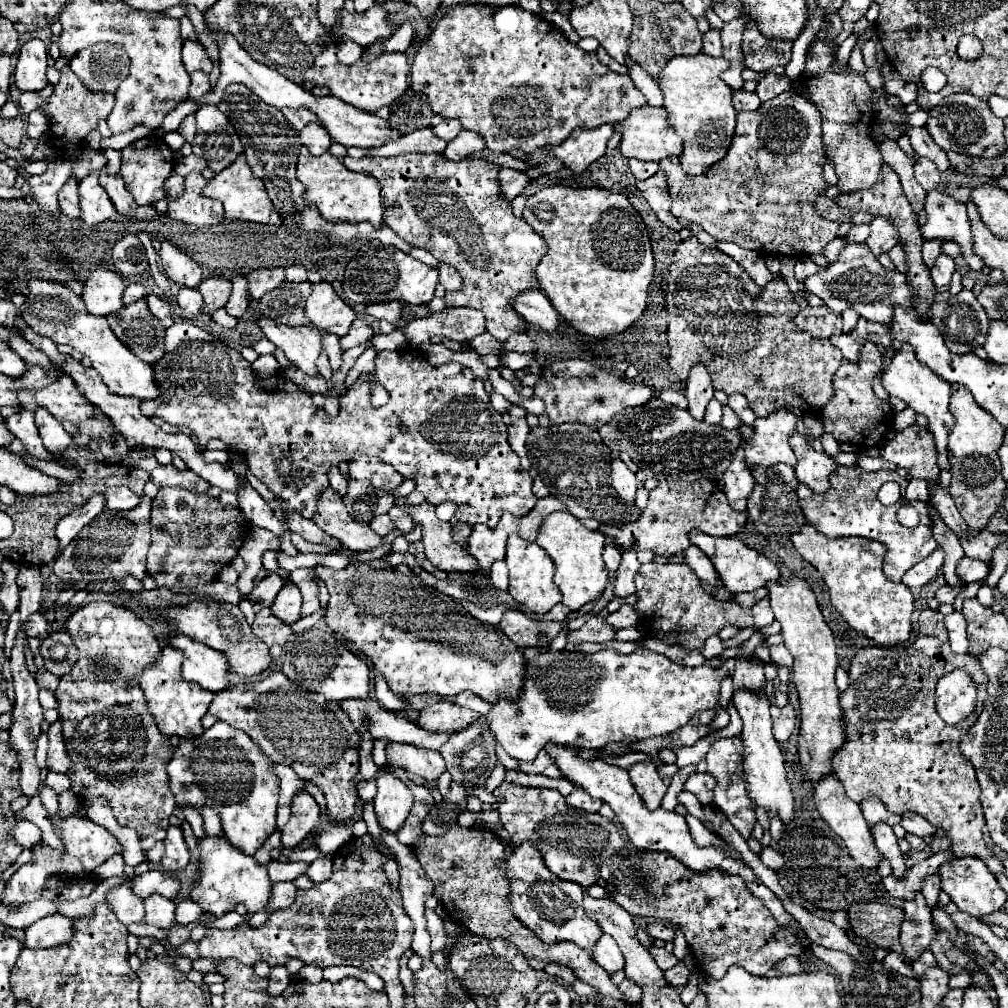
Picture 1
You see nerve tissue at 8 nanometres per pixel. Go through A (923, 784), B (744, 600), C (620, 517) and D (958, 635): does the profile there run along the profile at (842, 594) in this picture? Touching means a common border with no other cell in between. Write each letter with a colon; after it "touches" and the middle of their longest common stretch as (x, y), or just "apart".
A: touches (888, 645)
B: apart
C: apart
D: apart

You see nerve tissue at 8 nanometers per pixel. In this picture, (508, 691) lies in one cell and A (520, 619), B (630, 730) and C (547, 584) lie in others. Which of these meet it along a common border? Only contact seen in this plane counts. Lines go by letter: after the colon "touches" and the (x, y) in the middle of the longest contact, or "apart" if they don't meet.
A: touches (509, 638)
B: touches (522, 689)
C: apart

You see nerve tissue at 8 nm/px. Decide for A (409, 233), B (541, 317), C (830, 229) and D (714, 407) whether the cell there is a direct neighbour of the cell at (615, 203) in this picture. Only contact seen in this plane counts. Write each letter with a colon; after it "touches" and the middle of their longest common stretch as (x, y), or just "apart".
A: touches (544, 253)
B: touches (550, 303)
C: touches (674, 215)
D: apart

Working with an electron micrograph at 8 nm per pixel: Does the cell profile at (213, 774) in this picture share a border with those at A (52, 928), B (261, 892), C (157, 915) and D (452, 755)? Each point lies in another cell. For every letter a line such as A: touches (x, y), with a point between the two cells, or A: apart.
A: apart
B: touches (237, 847)
C: apart
D: apart

